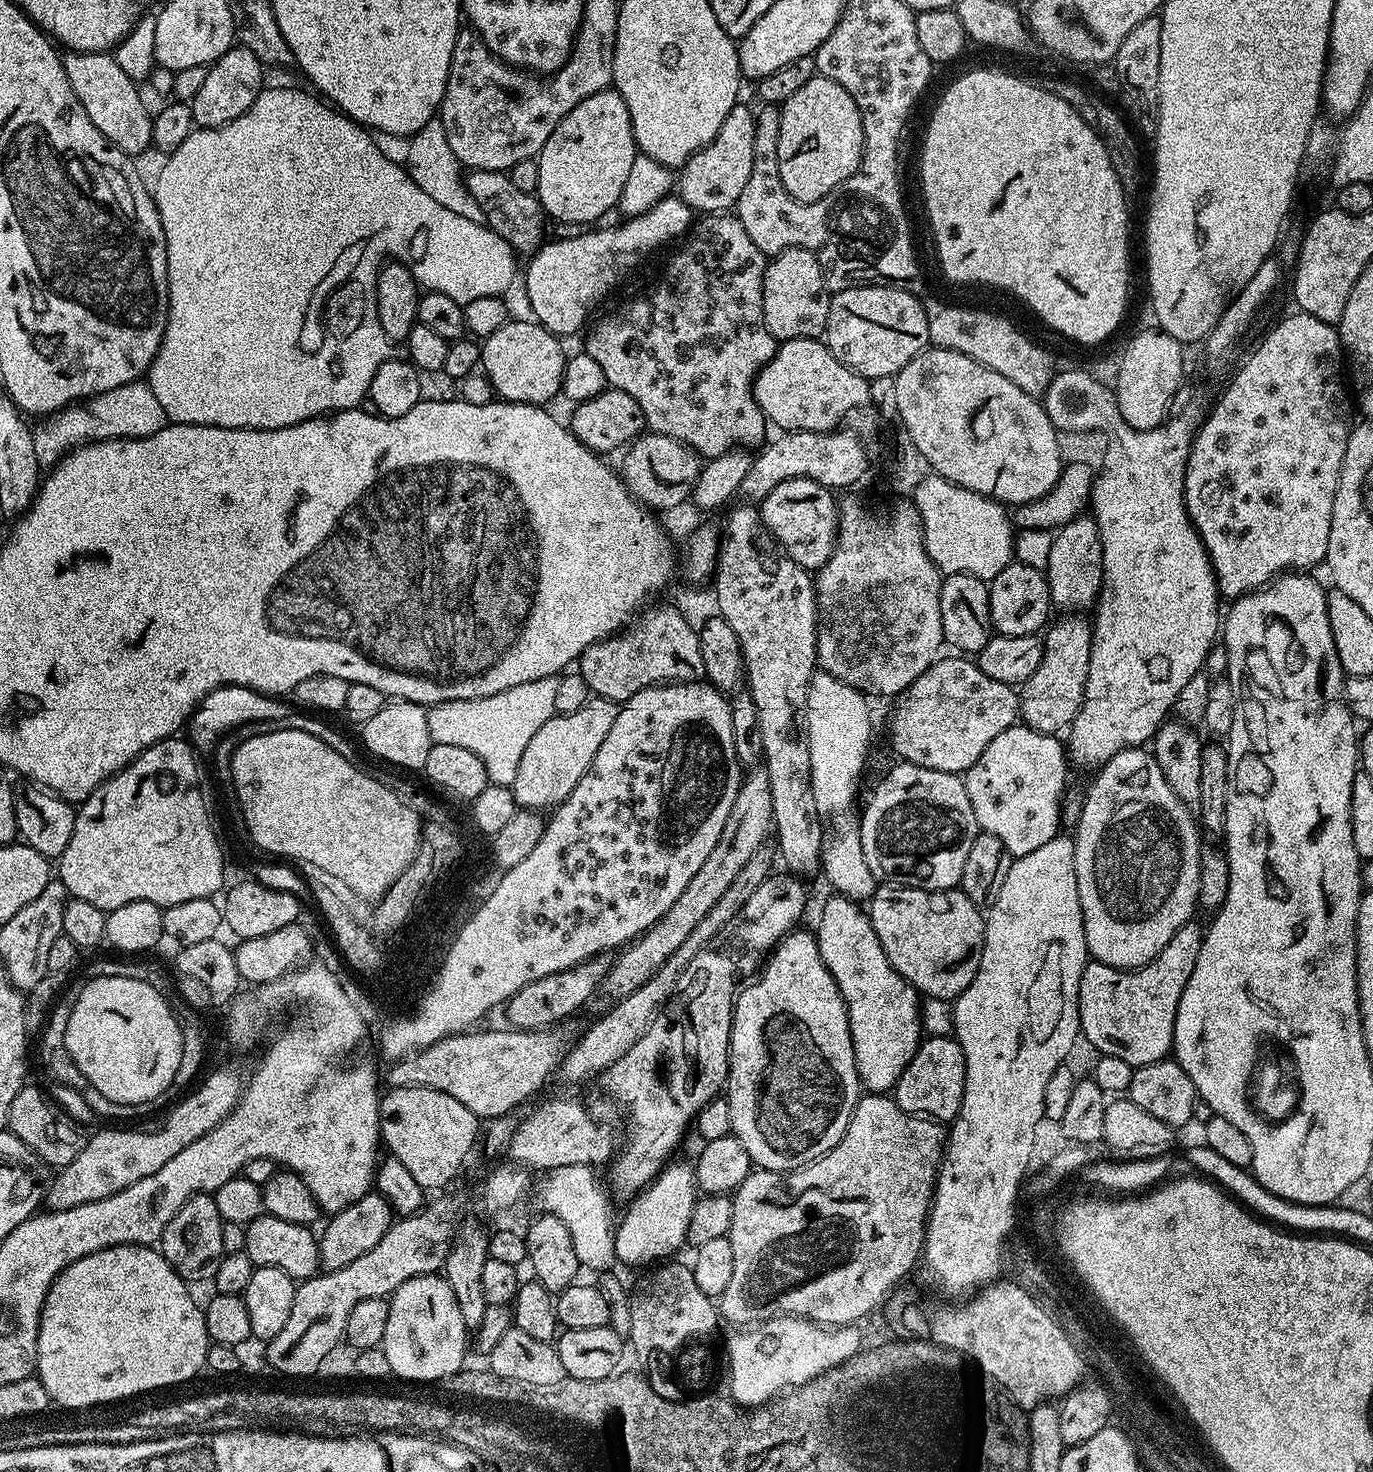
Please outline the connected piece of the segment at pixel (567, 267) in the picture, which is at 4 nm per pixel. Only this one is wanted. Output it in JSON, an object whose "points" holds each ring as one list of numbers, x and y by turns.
{"points":[[670,194,665,200,646,210,646,214,625,219,623,222,625,224,616,224,613,228,596,226,591,230,580,230,577,231,580,232,577,236,568,236,565,240,549,239,531,253,529,260,532,261,525,272,523,269,522,280,524,276,524,292,528,295,528,304,533,312,531,315,536,323,561,338,574,335,580,327,583,329,589,323,588,315,603,302,604,295,619,282,620,275,627,268,635,266,636,256,646,255,651,248,662,247,675,236,683,237,694,223,694,212,679,195]]}

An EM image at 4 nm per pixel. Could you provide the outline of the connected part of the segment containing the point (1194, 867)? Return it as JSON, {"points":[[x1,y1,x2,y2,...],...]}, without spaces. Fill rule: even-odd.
{"points":[[1147,747,1123,748,1095,776,1074,831,1074,870,1084,915,1086,946,1095,963,1135,970,1151,964,1176,937,1176,931,1185,927,1191,921,1188,919,1198,912,1201,831,1193,813,1192,816,1188,813,1189,807,1170,790,1170,782,1166,782,1155,755]]}

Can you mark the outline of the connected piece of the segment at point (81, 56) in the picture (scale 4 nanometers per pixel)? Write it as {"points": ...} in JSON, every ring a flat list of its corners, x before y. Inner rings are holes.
{"points":[[69,51,67,55,63,57,66,78,70,78,70,86,74,86,74,94,78,94,78,102,82,102,82,110,86,110,90,122,127,156,139,158,144,151,149,151,153,113,144,105,131,74,108,52]]}

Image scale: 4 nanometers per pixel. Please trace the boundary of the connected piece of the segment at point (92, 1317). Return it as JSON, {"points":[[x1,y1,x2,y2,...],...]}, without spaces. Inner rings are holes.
{"points":[[119,1244,103,1248,94,1254,86,1254,70,1266,63,1268,46,1294,38,1330,35,1375,42,1382,49,1401,53,1405,61,1404,64,1408,92,1408,95,1404,108,1406,113,1403,111,1400,124,1402,127,1401,124,1400,127,1396,136,1396,139,1392,156,1392,159,1388,172,1388,175,1384,184,1384,187,1380,194,1379,200,1371,203,1373,208,1362,210,1341,204,1321,204,1309,199,1303,196,1305,196,1300,188,1293,188,1288,186,1281,172,1269,170,1262,166,1262,166,1258,160,1251,155,1247,142,1244]]}

